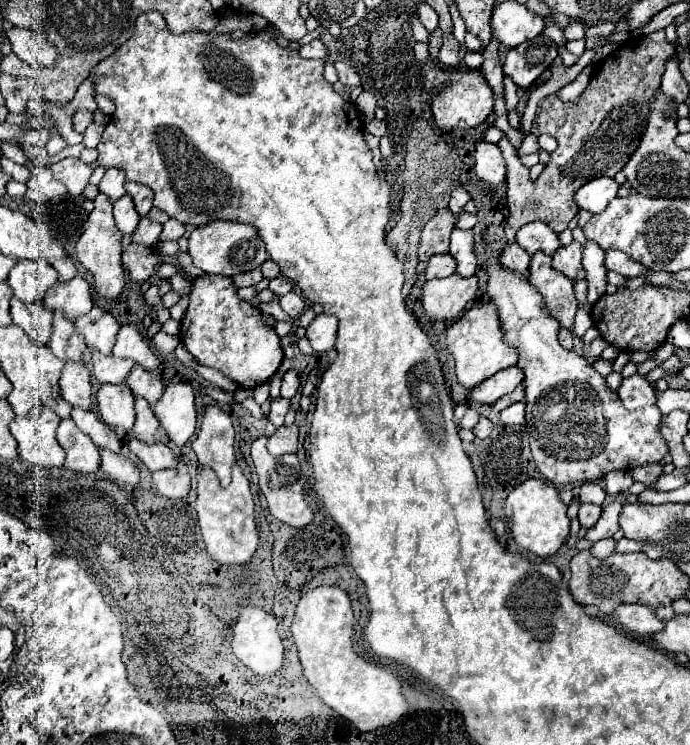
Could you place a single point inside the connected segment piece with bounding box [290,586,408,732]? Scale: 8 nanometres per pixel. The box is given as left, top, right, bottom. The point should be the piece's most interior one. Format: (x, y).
(359, 691)

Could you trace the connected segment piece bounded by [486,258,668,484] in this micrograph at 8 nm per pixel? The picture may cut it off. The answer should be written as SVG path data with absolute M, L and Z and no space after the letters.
M492 258L486 264L488 282L486 294L490 302L498 310L498 318L502 324L504 342L518 352L518 368L524 372L524 388L526 388L526 430L530 438L530 450L536 462L536 468L542 476L550 482L594 482L608 474L610 470L630 470L634 466L644 466L646 462L658 462L666 454L664 440L658 436L658 424L662 414L656 404L644 406L640 410L626 410L614 390L608 392L606 378L600 376L586 358L578 356L572 350L566 350L558 342L558 328L560 324L556 318L548 316L542 310L542 298L536 288L524 280L514 270L508 270L500 264L500 260Z

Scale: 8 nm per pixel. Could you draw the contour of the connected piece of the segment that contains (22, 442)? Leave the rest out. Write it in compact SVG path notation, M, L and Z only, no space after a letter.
M44 406L28 418L14 418L10 432L18 442L20 458L34 466L60 468L64 464L64 450L56 442L58 424L60 418Z

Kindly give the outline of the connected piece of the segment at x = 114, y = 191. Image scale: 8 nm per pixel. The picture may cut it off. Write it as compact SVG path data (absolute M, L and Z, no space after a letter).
M108 168L98 186L100 186L102 194L106 194L112 202L116 202L118 198L122 198L126 194L126 190L124 190L124 172L116 170L116 168Z

